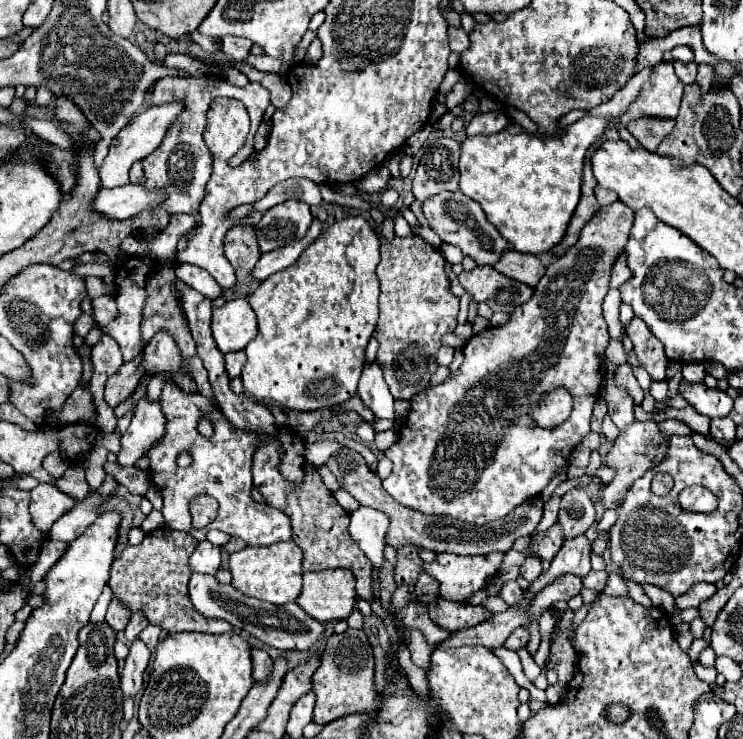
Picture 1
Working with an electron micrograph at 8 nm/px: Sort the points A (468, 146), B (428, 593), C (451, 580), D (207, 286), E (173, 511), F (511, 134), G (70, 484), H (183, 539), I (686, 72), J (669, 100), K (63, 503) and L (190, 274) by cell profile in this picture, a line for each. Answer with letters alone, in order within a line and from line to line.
A F
B
C
D L
E
G
H
I
J
K

